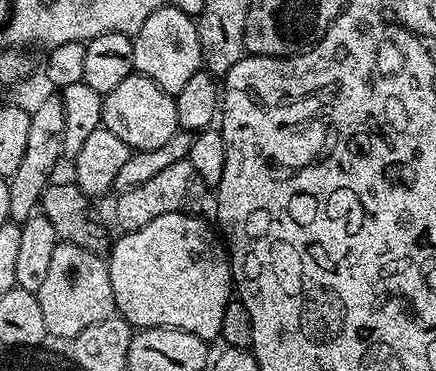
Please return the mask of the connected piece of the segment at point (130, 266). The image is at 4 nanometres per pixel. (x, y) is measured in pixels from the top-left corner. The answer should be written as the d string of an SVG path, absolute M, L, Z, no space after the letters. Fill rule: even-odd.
M182 211L161 215L153 219L153 223L120 236L120 241L116 240L110 246L107 270L111 276L115 307L132 327L180 329L208 343L214 342L214 337L216 340L222 334L225 309L233 300L231 259L216 230L211 230L203 219L202 216L191 216Z

